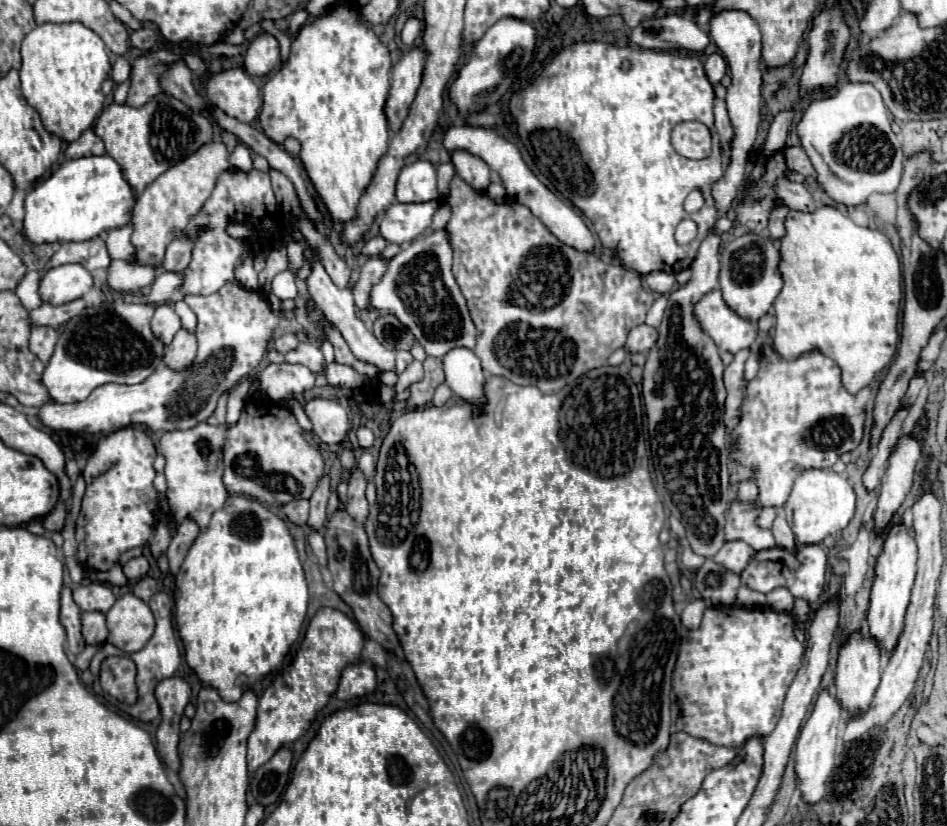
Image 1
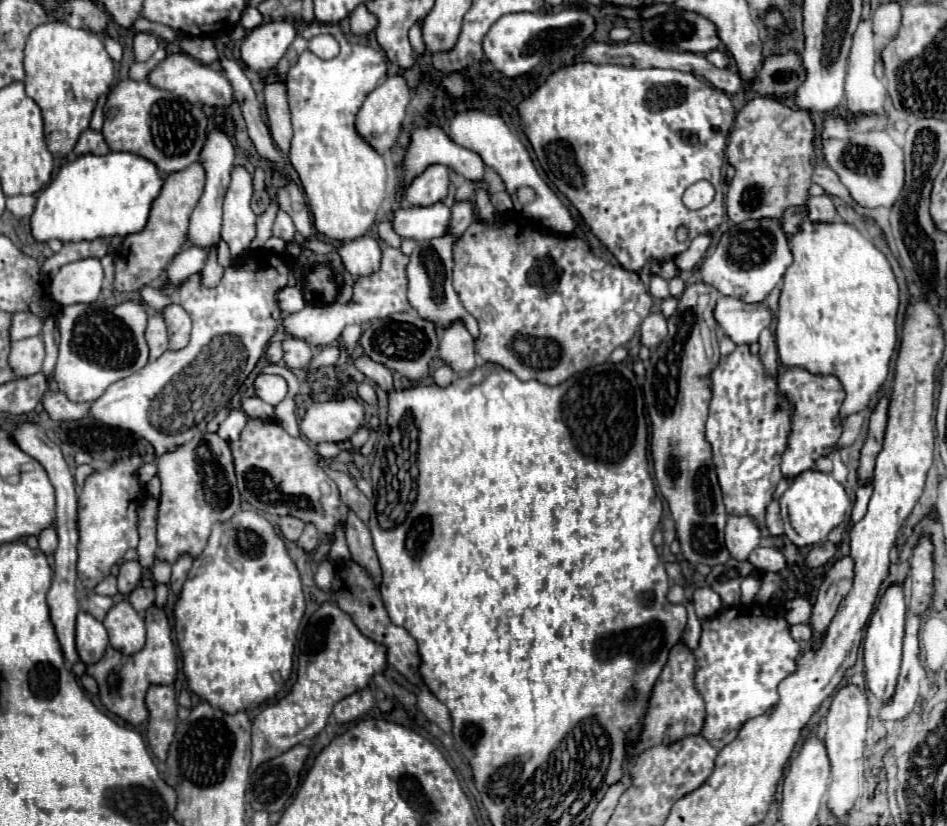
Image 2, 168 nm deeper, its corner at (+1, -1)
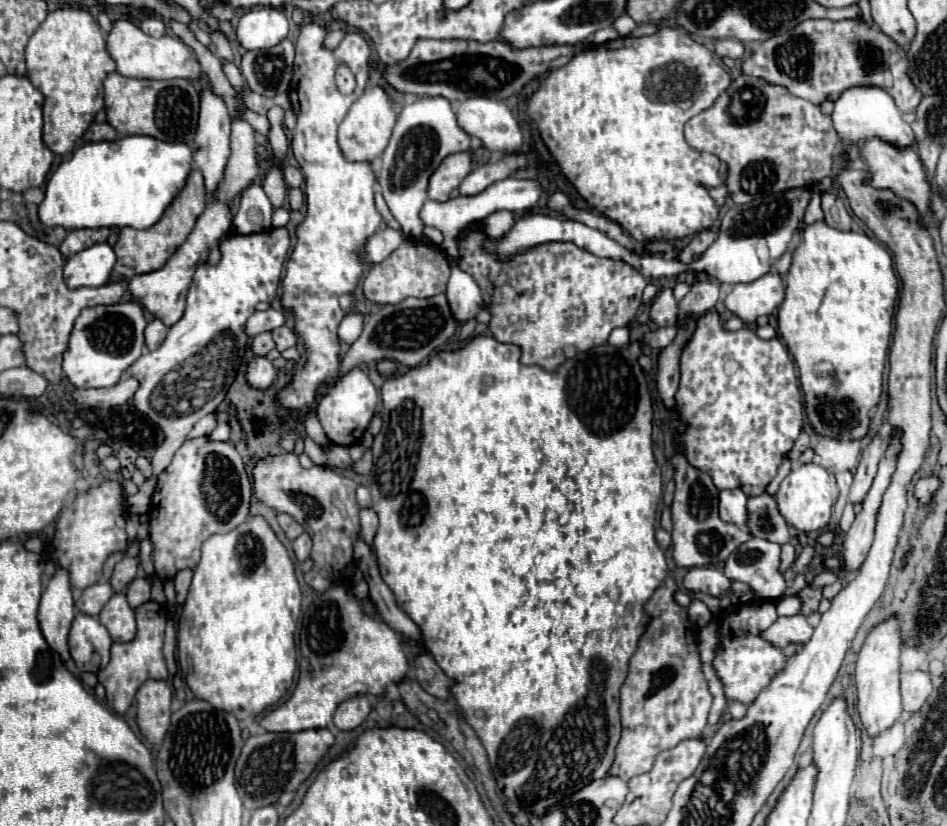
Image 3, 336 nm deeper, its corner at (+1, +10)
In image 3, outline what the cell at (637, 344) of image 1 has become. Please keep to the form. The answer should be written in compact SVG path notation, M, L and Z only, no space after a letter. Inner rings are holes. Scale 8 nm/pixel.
M661 289L657 293L657 297L651 301L651 309L649 309L649 317L653 321L653 325L657 327L669 327L675 323L677 319L677 301L673 297L673 291Z

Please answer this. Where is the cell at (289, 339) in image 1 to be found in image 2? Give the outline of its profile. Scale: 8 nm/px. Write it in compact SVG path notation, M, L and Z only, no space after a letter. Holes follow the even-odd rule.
M273 340L267 350L265 350L265 358L269 364L277 364L281 358L283 358L283 350L281 350L281 342L279 340Z

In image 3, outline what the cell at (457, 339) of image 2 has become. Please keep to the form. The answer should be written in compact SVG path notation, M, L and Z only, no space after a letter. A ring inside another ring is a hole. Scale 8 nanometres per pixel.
M457 265L451 267L451 277L445 293L451 305L451 313L455 313L455 321L459 321L459 325L473 319L477 311L483 307L481 291L475 279L469 273L461 271Z

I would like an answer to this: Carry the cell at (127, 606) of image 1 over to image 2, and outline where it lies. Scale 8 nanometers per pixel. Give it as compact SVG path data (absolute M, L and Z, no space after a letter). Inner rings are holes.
M127 600L117 602L105 616L103 626L109 632L109 642L123 654L135 654L145 644L145 624Z

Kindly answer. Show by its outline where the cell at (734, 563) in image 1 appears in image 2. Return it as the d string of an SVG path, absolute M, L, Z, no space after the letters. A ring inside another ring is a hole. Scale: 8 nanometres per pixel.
M729 516L725 526L725 544L735 560L747 560L759 546L761 530L751 516Z

